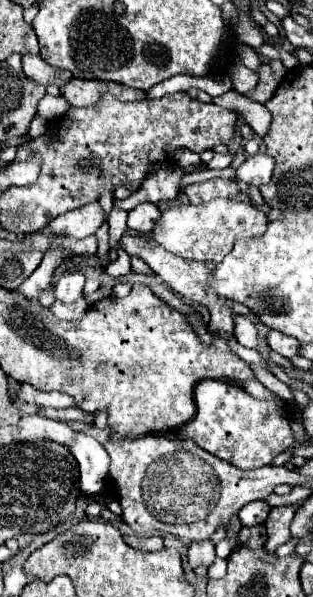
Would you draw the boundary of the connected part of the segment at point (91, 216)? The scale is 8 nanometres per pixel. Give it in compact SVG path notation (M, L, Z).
M90 202L88 206L56 216L46 226L46 230L56 236L64 236L64 238L86 238L94 234L102 226L102 222L104 222L104 216L102 216L100 204Z

